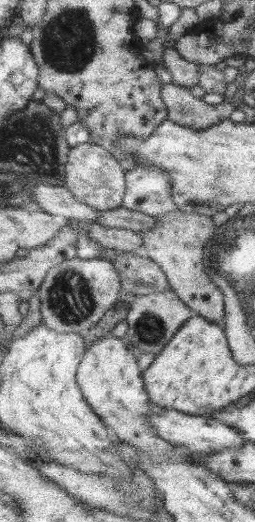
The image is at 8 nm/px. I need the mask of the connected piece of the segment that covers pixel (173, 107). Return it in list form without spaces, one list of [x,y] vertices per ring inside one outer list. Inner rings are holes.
[[[175,83],[164,84],[162,96],[168,107],[167,118],[186,128],[210,128],[225,118],[230,118],[238,103],[224,101],[208,104],[192,95],[190,88]]]

